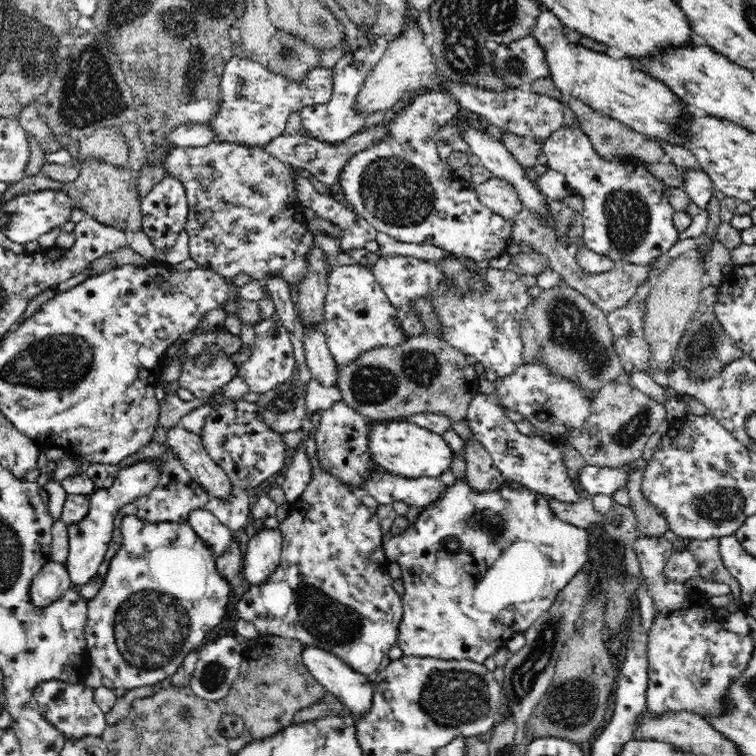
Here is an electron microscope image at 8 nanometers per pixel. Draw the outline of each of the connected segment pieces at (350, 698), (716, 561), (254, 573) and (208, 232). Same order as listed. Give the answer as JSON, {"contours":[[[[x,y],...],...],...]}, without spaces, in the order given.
{"contours":[[[[303,644],[301,657],[308,672],[326,689],[327,694],[333,696],[337,702],[342,703],[349,710],[348,713],[353,718],[364,718],[368,715],[369,708],[373,703],[374,689],[367,675],[352,670],[334,653],[323,651],[322,648]]],[[[710,538],[710,540],[694,540],[687,546],[683,546],[692,553],[692,557],[698,563],[697,575],[708,582],[724,582],[731,588],[733,594],[732,604],[740,605],[740,585],[739,582],[726,569],[722,558],[720,557],[720,545],[718,538]]],[[[264,528],[256,532],[248,544],[243,556],[243,571],[251,586],[264,582],[281,565],[283,548],[279,529]]],[[[212,142],[204,147],[184,148],[175,147],[170,150],[170,156],[161,162],[167,174],[177,176],[181,180],[182,186],[185,188],[188,201],[188,216],[185,224],[186,232],[189,234],[189,257],[198,263],[202,269],[212,269],[222,278],[234,278],[236,274],[244,272],[249,274],[252,279],[262,280],[266,276],[279,276],[286,280],[288,287],[296,284],[300,277],[305,275],[305,257],[311,246],[313,245],[313,234],[310,233],[308,227],[302,220],[296,219],[296,213],[303,208],[302,204],[296,197],[296,188],[294,187],[294,178],[290,176],[289,165],[261,148],[249,148],[240,144],[220,144]]]]}

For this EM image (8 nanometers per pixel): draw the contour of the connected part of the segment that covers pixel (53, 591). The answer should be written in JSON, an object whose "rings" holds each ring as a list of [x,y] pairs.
{"rings":[[[47,562],[33,577],[30,598],[34,605],[46,605],[58,600],[63,592],[70,590],[69,572],[65,564]]]}

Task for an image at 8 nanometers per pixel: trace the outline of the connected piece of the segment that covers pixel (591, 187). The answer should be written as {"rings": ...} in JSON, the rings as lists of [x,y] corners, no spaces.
{"rings":[[[578,121],[575,127],[560,127],[543,144],[543,152],[548,167],[561,172],[567,186],[582,197],[584,248],[589,248],[602,256],[609,256],[615,263],[651,264],[658,256],[668,252],[670,247],[680,240],[680,232],[674,226],[674,208],[668,203],[669,192],[661,180],[649,173],[647,163],[637,159],[608,161],[600,158],[594,151],[587,135],[580,129]]]}

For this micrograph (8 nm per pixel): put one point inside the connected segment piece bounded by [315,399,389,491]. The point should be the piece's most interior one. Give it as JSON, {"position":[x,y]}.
{"position":[342,438]}

